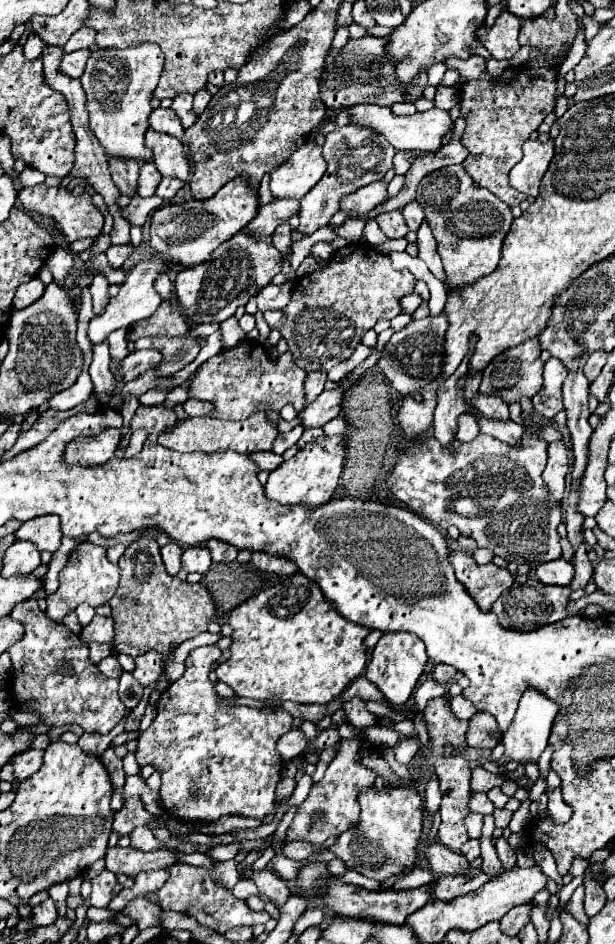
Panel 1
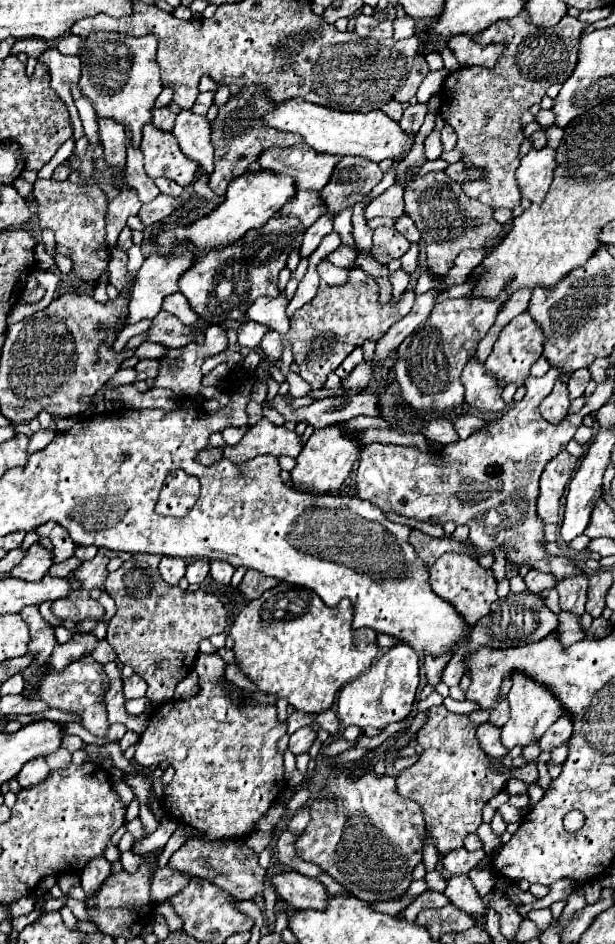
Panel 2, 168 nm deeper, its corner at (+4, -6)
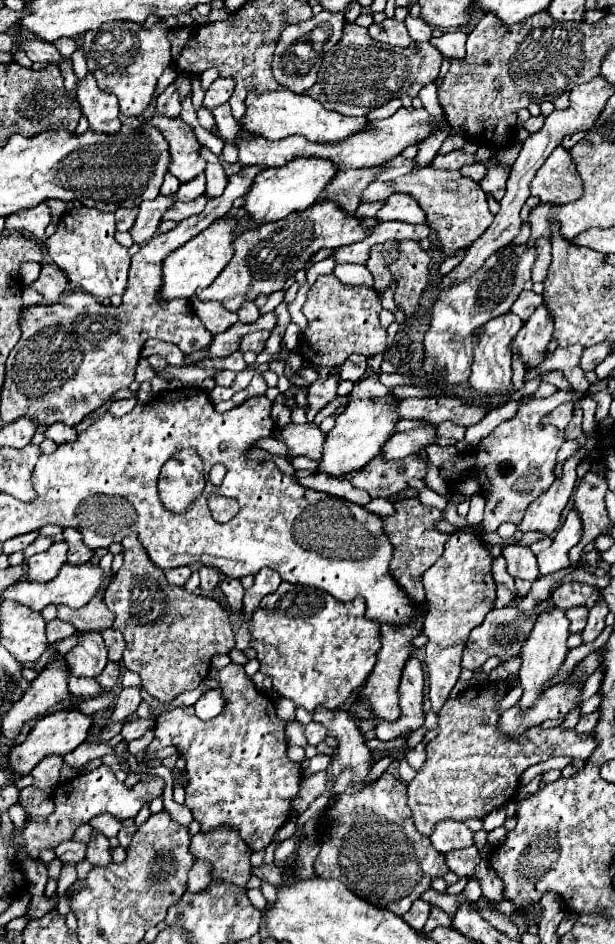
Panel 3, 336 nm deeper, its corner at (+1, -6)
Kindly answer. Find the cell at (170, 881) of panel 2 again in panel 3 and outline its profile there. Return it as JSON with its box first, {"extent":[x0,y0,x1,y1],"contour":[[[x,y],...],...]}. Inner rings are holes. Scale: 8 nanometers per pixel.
{"extent":[188,860,212,892],"contour":[[[196,860],[190,878],[188,878],[188,892],[202,892],[212,882],[212,866],[208,860]]]}

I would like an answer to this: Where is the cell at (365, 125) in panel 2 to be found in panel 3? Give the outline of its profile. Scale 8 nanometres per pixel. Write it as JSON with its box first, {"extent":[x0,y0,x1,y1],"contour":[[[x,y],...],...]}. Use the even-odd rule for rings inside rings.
{"extent":[240,90,368,142],"contour":[[[288,90],[278,92],[250,92],[244,100],[246,112],[240,118],[240,126],[256,136],[262,136],[266,140],[282,140],[292,134],[300,134],[306,140],[312,142],[336,142],[352,136],[352,132],[360,132],[368,124],[366,118],[350,118],[350,116],[338,116],[336,112],[330,112],[322,108],[320,102],[312,100],[310,96],[300,96]]]}

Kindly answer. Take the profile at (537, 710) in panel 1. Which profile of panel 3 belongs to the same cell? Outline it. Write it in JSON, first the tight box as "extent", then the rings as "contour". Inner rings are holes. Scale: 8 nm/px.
{"extent":[518,608,570,708],"contour":[[[554,608],[546,614],[538,616],[538,620],[536,620],[536,624],[534,624],[532,632],[528,634],[528,640],[522,648],[522,668],[520,668],[518,676],[520,676],[520,686],[524,688],[524,694],[518,702],[520,708],[530,708],[536,702],[536,696],[542,694],[546,680],[554,678],[558,668],[562,666],[566,652],[568,652],[568,646],[566,646],[568,626],[570,626],[570,620],[566,618],[566,612],[560,608]]]}

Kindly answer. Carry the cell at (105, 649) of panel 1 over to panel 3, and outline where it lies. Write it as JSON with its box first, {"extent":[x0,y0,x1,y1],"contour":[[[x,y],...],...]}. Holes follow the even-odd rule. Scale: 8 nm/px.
{"extent":[102,628,126,662],"contour":[[[114,628],[104,630],[104,632],[102,632],[102,636],[104,636],[106,648],[108,648],[108,660],[112,660],[112,662],[120,662],[120,660],[122,660],[124,646],[126,646],[124,636],[122,636],[118,630],[114,630]]]}

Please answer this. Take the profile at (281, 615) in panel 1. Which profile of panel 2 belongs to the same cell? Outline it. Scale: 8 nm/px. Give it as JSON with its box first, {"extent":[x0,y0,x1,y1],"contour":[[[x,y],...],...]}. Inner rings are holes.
{"extent":[231,582,377,714],"contour":[[[287,582],[263,592],[259,598],[251,600],[235,618],[231,626],[231,638],[235,640],[233,652],[239,670],[261,690],[277,698],[285,698],[297,712],[319,714],[333,706],[335,694],[363,674],[377,658],[377,632],[371,628],[351,630],[353,606],[349,600],[341,600],[337,606],[329,608],[321,602],[315,592]]]}

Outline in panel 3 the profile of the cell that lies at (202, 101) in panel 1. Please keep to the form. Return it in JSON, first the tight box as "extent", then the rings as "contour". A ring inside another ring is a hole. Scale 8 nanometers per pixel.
{"extent":[204,78,236,108],"contour":[[[218,78],[218,80],[214,80],[214,84],[206,90],[206,96],[204,96],[204,106],[206,108],[214,108],[214,106],[218,106],[218,104],[224,104],[224,102],[228,102],[228,98],[232,96],[232,92],[234,92],[234,86],[236,86],[236,82],[234,82],[234,78]]]}

